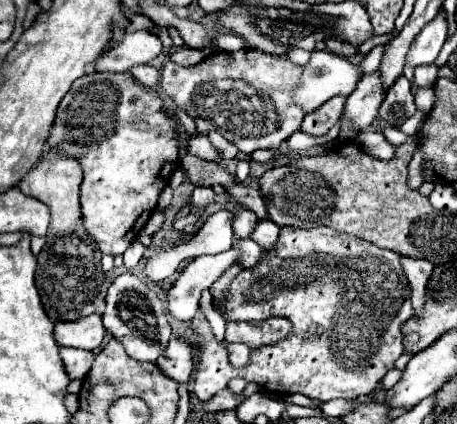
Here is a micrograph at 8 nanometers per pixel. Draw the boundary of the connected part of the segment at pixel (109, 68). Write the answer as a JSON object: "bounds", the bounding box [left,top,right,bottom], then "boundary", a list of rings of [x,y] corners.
{"bounds":[96,30,162,72],"boundary":[[[148,30],[126,34],[118,48],[106,50],[96,60],[98,72],[130,72],[134,66],[152,62],[162,52],[160,38]]]}

